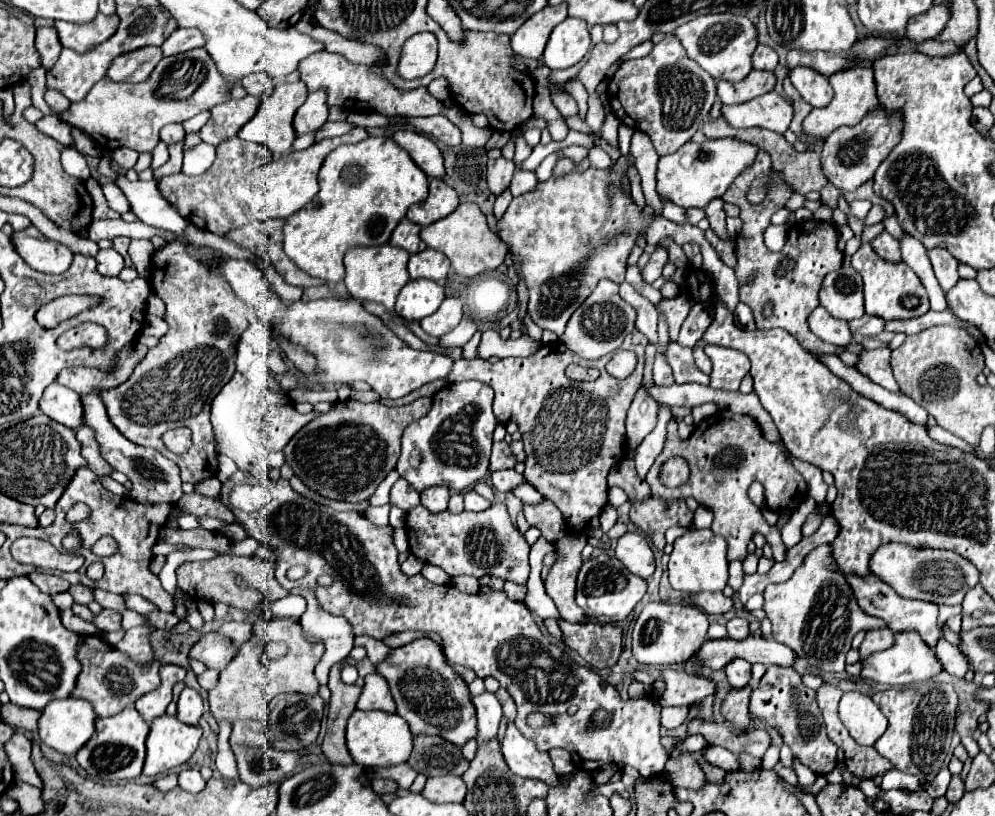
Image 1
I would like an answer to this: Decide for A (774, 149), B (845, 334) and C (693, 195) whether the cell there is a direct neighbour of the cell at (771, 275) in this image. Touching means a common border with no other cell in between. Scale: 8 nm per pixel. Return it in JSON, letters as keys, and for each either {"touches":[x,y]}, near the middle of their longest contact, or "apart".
{"A":{"touches":[776,170]},"B":{"touches":[818,336]},"C":{"touches":[741,173]}}

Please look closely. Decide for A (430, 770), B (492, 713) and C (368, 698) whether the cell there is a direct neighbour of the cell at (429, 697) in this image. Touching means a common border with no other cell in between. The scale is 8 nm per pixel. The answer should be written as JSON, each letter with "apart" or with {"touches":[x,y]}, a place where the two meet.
{"A":{"touches":[439,736]},"B":{"touches":[475,714]},"C":{"touches":[389,689]}}

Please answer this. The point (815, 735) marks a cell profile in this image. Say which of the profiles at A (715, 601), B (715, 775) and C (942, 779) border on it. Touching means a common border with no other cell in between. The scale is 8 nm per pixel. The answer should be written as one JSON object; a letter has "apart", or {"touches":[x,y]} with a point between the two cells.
{"A":"apart","B":"apart","C":"apart"}

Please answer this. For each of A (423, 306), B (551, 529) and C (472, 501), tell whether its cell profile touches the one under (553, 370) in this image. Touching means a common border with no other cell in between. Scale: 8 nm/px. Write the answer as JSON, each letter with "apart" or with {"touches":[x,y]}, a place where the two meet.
{"A":"apart","B":{"touches":[559,510]},"C":"apart"}

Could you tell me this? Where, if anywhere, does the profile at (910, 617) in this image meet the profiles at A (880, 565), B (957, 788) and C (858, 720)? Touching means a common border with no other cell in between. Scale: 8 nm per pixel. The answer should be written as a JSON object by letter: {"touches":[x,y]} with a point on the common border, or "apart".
{"A":{"touches":[904,596]},"B":"apart","C":"apart"}

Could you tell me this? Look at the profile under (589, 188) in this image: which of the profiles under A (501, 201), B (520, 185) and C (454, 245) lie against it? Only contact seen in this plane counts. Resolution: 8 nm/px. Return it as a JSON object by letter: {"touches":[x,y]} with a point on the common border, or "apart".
{"A":{"touches":[506,208]},"B":{"touches":[527,192]},"C":{"touches":[503,242]}}

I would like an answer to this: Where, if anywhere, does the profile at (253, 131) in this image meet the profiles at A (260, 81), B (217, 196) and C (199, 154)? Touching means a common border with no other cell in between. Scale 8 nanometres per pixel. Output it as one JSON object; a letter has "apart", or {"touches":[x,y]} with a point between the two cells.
{"A":{"touches":[266,94]},"B":{"touches":[258,143]},"C":"apart"}

